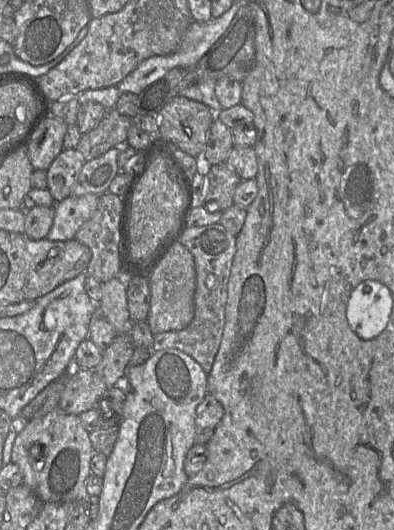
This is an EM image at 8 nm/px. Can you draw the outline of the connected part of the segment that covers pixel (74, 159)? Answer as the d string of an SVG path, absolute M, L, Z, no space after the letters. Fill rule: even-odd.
M63 149L51 163L47 184L56 203L72 195L84 162L77 149Z

